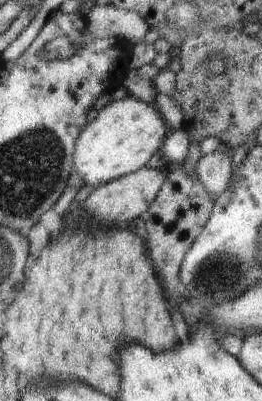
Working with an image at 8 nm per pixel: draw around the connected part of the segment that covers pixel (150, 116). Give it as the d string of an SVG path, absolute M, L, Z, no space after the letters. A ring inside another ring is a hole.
M132 95L114 98L103 107L94 121L86 123L74 146L74 169L89 185L105 184L119 177L136 173L145 167L152 155L158 153L168 137L170 128L156 105Z

